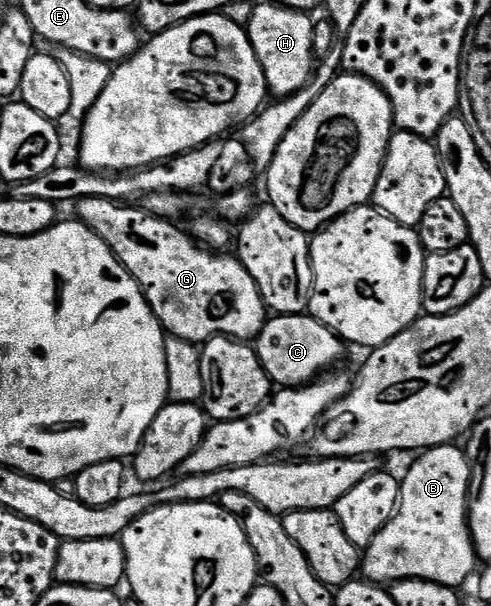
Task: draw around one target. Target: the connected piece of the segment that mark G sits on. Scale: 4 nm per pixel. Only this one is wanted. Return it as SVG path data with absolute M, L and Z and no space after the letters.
M91 197L75 202L74 209L78 220L98 234L102 243L106 243L106 247L114 251L122 267L130 271L165 334L193 343L203 343L215 337L232 337L235 341L248 343L263 331L270 310L258 291L258 283L254 283L250 271L246 271L239 256L224 257L228 255L201 247L185 230L184 234L176 226L179 224L167 217L155 217L143 207L129 207L119 201Z

